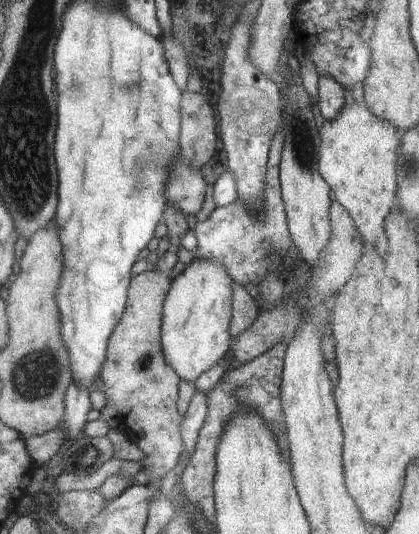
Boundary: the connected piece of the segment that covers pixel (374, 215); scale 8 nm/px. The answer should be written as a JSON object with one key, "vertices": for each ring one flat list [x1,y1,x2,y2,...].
{"vertices":[[351,100,343,104,343,108,325,124,321,126,321,150,320,173,333,190,337,203,345,210,345,214,351,218,359,238,369,242,375,242,381,252,387,250,387,236,383,228,383,220,389,214,389,210,395,204,395,168,397,168,397,148,401,144,401,138,397,136,397,130,387,120,379,120,370,113,365,104,358,104,357,100]]}

